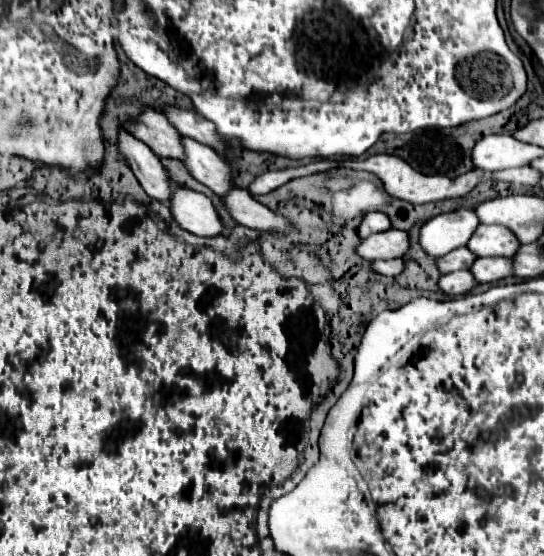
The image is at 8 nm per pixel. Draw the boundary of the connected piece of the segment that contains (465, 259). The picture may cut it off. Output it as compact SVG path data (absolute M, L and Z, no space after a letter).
M457 248L457 250L451 250L449 254L437 258L437 268L441 270L441 274L449 274L455 270L469 270L473 260L475 260L475 256L467 248Z

